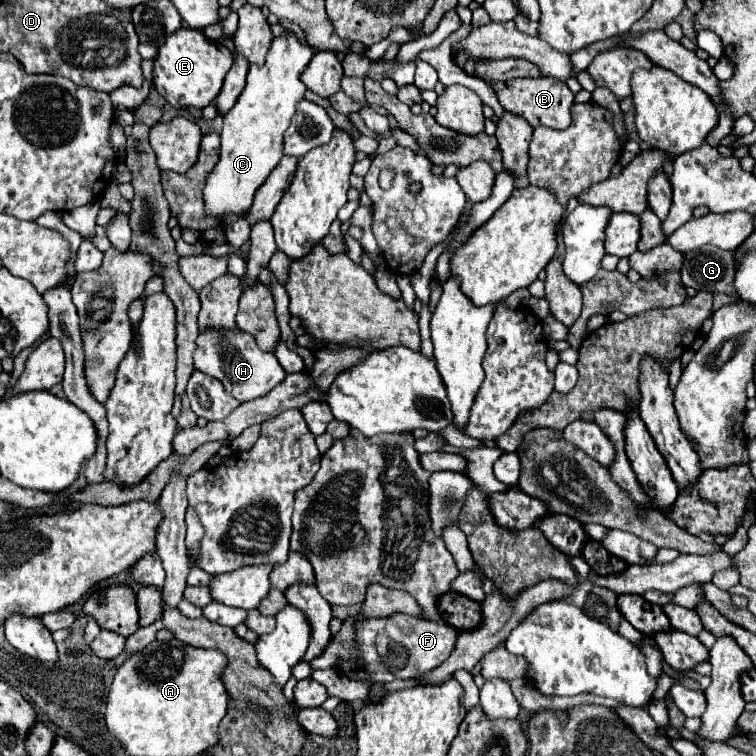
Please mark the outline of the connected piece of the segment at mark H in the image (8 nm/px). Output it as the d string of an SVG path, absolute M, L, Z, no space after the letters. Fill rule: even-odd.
M206 329L196 339L194 351L194 369L202 371L204 375L216 377L226 393L230 393L238 401L252 401L264 397L280 385L286 377L284 369L280 367L276 355L272 351L262 351L254 337L240 331L240 329Z

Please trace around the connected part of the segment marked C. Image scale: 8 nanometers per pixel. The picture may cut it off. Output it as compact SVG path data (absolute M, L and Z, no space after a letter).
M288 31L272 41L262 67L250 65L240 97L224 117L224 127L220 133L220 161L208 173L202 189L206 217L222 219L230 213L246 215L252 207L256 189L266 181L270 171L284 155L282 135L290 125L294 105L304 99L306 91L306 85L298 77L306 69L312 55L314 51L308 45L300 45L296 35Z

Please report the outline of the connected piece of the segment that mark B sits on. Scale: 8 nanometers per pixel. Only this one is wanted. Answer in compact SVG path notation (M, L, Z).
M538 77L538 79L518 79L518 81L504 81L494 83L490 79L484 79L494 91L500 101L500 105L522 119L526 119L532 127L544 125L550 129L566 129L570 125L570 107L574 103L574 93L568 89L564 81L558 81L554 77Z

